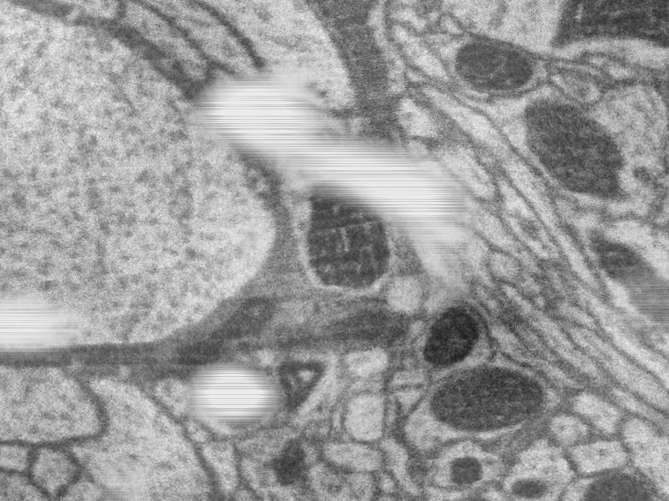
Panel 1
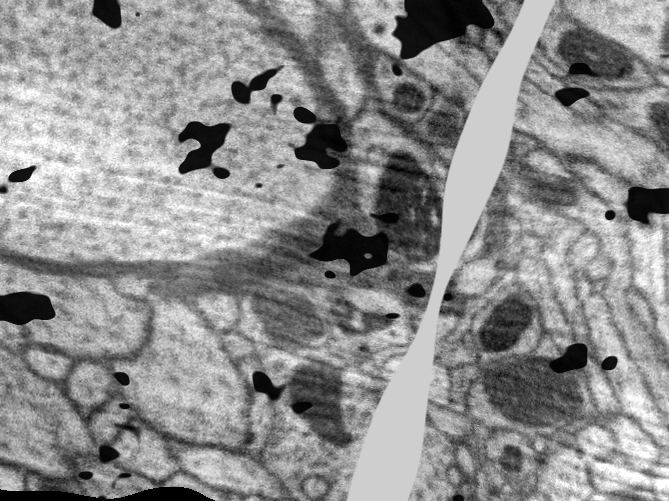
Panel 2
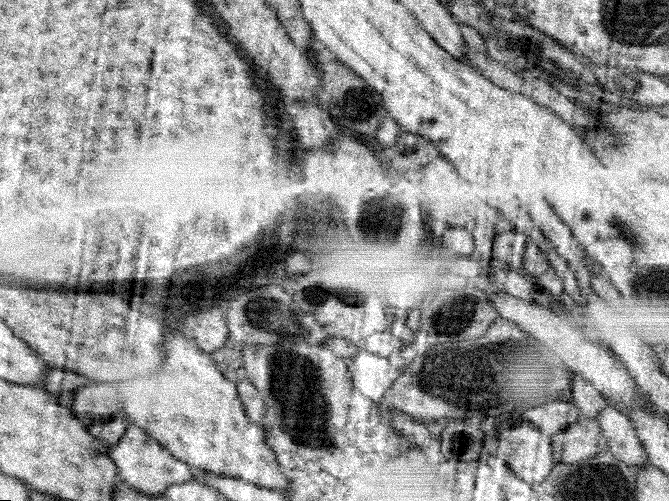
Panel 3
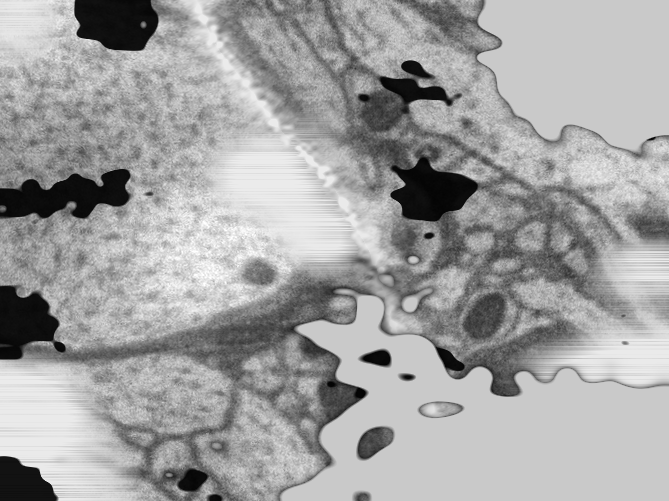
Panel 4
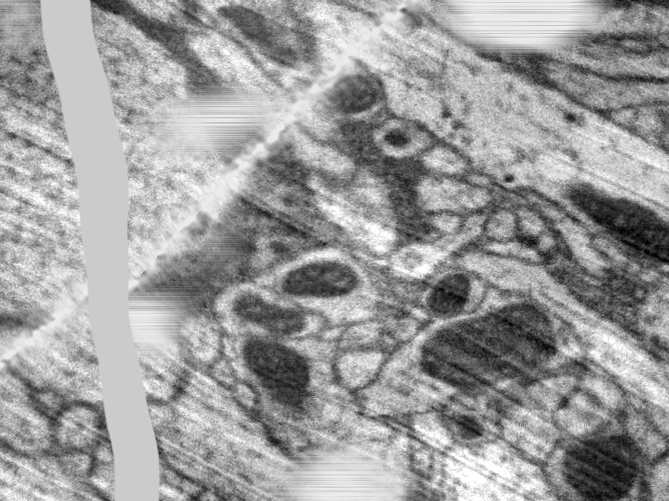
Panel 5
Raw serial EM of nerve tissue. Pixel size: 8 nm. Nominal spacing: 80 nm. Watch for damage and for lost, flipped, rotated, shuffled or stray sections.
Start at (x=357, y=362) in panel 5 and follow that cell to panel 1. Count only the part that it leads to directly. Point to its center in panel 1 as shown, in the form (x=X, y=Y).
(x=364, y=414)

